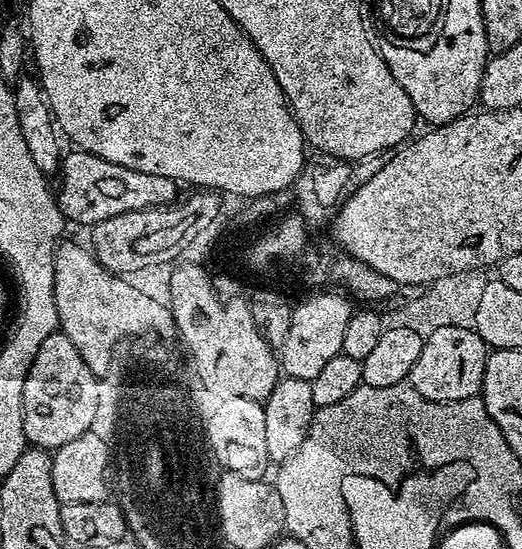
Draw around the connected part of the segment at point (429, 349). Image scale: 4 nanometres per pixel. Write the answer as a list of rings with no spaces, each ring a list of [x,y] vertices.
[[[436,327],[432,331],[430,343],[422,342],[420,359],[412,363],[408,384],[420,395],[424,395],[424,399],[445,405],[449,401],[477,397],[482,391],[487,356],[488,347],[474,328]]]

